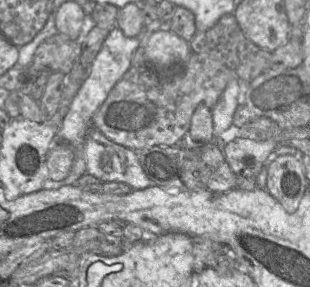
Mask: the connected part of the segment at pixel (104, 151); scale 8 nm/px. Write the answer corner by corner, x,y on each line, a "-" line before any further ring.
90,128
84,141
86,171
102,182
123,182
133,190
156,186
145,174
135,150
119,145
108,139
100,130

